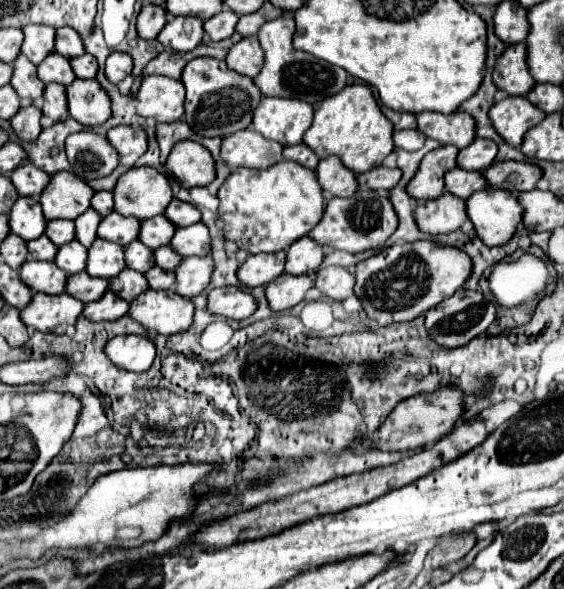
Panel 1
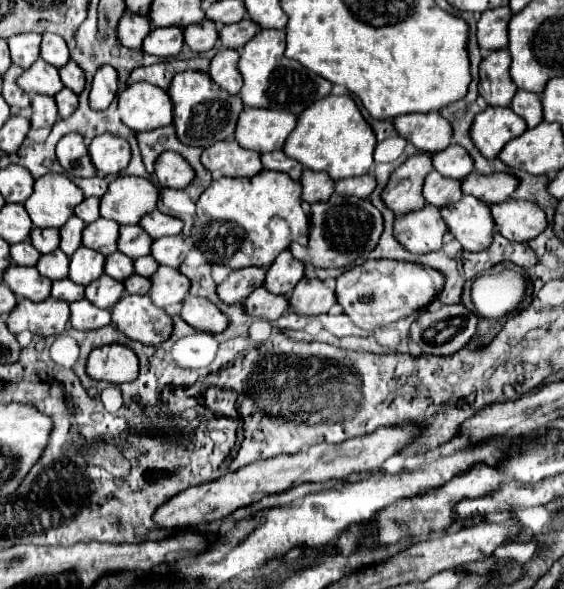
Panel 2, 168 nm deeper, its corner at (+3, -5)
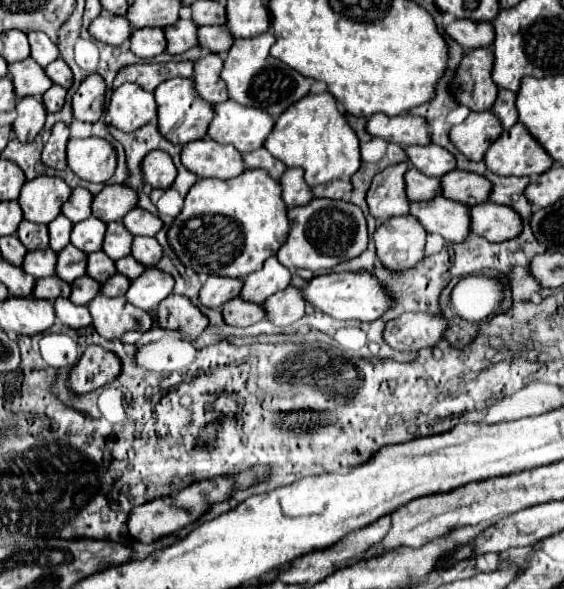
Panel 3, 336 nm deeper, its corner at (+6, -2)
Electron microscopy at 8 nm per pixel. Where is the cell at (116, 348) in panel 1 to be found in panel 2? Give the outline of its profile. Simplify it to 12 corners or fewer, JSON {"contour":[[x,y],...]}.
{"contour":[[125,345],[89,353],[87,375],[115,385],[137,379],[139,361]]}

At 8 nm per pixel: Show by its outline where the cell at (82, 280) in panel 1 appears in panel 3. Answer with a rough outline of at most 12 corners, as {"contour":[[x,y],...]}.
{"contour":[[58,276],[38,278],[36,298],[56,300],[70,296],[70,284]]}

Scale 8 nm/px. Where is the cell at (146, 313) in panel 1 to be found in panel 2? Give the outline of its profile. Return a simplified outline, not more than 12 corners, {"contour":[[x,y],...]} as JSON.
{"contour":[[125,293],[113,305],[115,329],[155,347],[173,329],[165,309]]}

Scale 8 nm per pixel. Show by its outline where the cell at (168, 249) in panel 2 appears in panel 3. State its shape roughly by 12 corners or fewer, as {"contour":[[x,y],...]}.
{"contour":[[156,238],[132,242],[132,256],[150,268],[164,250]]}

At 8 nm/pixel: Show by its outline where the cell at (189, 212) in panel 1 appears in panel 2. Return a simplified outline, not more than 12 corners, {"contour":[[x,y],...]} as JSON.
{"contour":[[159,211],[139,225],[151,239],[179,235],[183,223]]}

